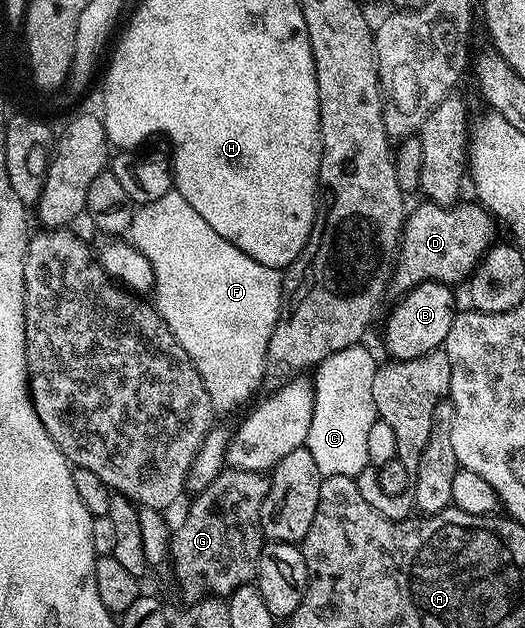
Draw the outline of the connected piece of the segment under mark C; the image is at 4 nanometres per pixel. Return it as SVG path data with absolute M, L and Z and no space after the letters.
M362 344L332 353L315 367L314 415L311 417L307 447L321 477L356 477L367 467L367 436L377 420L373 382L378 360Z

